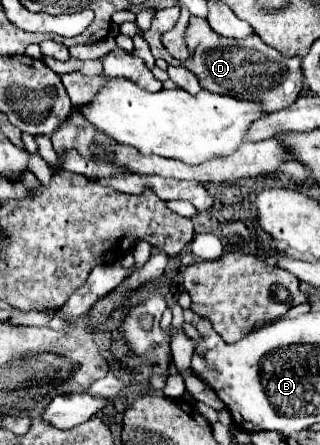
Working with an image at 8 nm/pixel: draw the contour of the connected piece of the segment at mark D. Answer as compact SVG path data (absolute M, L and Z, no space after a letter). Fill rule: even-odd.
M191 17L187 31L185 31L185 43L189 47L189 59L181 61L177 65L189 69L203 89L231 95L231 97L249 97L263 103L263 109L269 113L287 109L301 91L303 85L303 71L301 71L301 59L299 57L283 57L277 49L265 45L257 35L245 37L245 39L227 39L217 35L207 19Z

